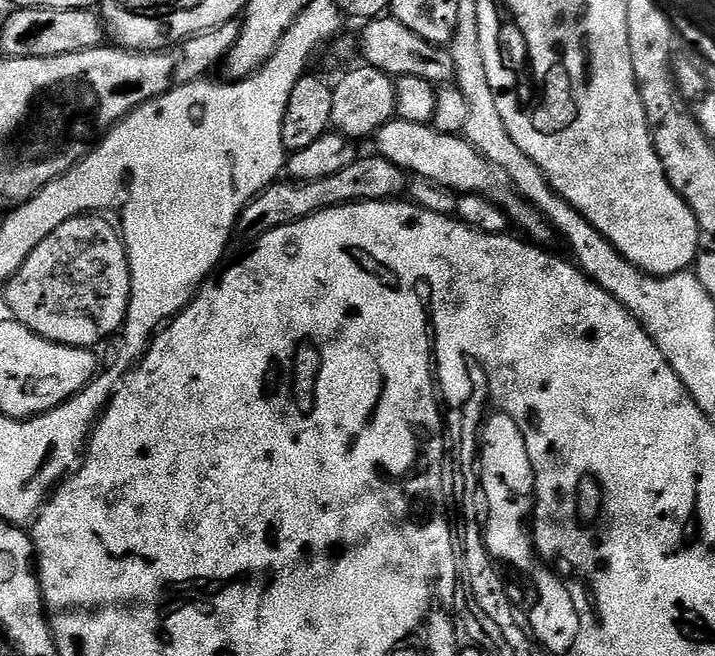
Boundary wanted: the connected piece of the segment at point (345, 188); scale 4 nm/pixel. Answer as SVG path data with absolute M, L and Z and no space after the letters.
M369 154L369 156L361 155L353 164L346 166L346 170L338 170L338 174L300 183L287 183L271 184L244 207L236 223L236 232L244 235L245 241L254 241L278 226L310 218L322 210L336 208L340 204L361 204L364 200L390 200L403 197L406 192L406 173L398 166L394 166L394 162Z

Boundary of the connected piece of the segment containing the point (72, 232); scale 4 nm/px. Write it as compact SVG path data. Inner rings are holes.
M74 218L58 226L31 252L30 257L4 286L7 318L30 324L34 334L66 346L102 346L102 336L120 330L128 312L130 292L129 262L112 226L105 219Z

